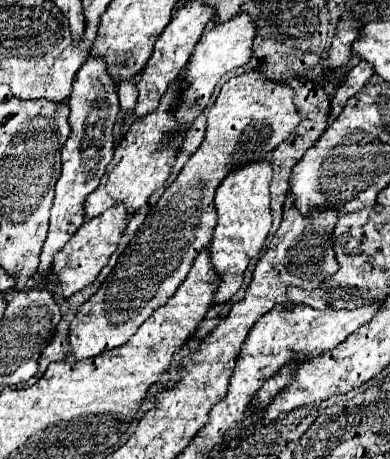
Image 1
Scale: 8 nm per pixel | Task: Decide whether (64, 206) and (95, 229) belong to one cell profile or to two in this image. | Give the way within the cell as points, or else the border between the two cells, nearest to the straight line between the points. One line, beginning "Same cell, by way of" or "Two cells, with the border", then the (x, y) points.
Two cells, with the border (53, 266), (54, 256), (61, 249), (64, 249), (69, 239), (72, 239), (72, 236), (77, 234), (77, 231), (86, 223), (86, 220)

